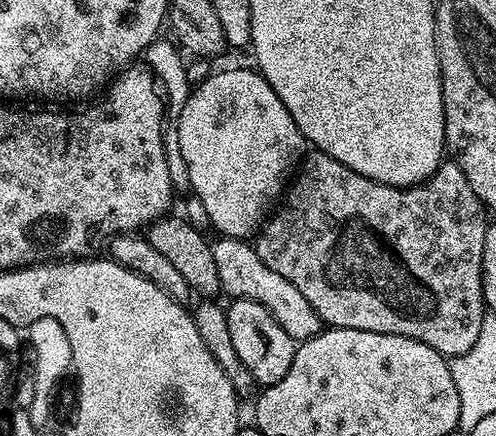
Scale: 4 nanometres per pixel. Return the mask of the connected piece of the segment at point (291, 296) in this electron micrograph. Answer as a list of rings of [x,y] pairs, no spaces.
[[[220,235],[218,239],[219,241],[211,244],[211,253],[217,266],[220,289],[224,293],[228,292],[228,297],[261,302],[261,306],[265,306],[265,310],[269,310],[269,314],[273,314],[273,318],[281,322],[285,334],[289,334],[289,338],[296,342],[313,338],[318,332],[323,331],[323,321],[319,319],[313,306],[305,302],[301,290],[297,290],[297,286],[293,286],[289,278],[281,278],[277,270],[269,270],[269,266],[261,262],[254,247],[246,239],[225,235]]]

